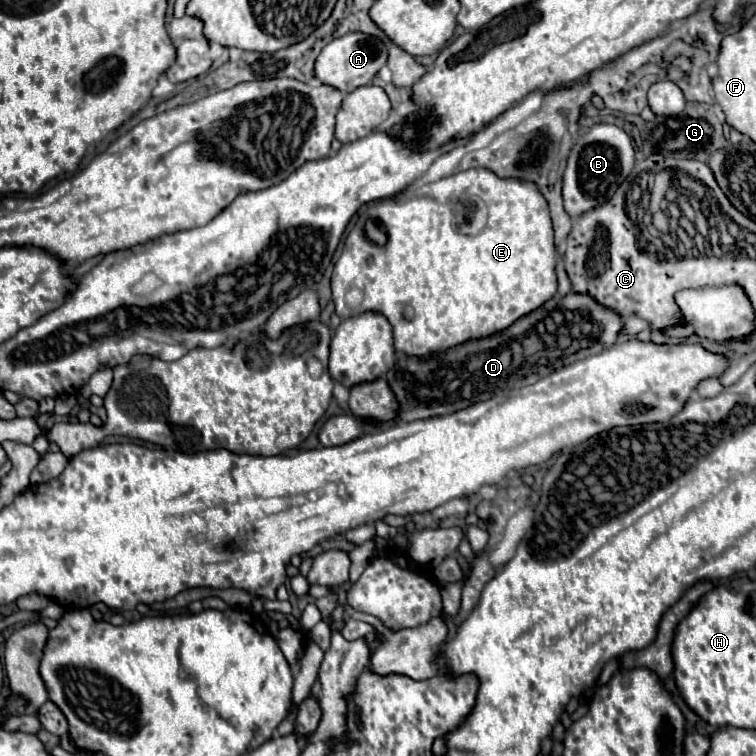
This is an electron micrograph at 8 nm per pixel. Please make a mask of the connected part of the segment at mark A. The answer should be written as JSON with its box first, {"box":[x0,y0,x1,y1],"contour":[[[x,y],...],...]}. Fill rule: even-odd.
{"box":[315,33,387,91],"contour":[[[347,33],[343,37],[333,39],[329,45],[323,47],[321,55],[315,61],[315,75],[331,87],[337,87],[339,91],[353,91],[357,87],[367,85],[377,73],[379,69],[387,63],[387,47],[381,39],[373,37],[373,35],[365,35],[365,33]]]}

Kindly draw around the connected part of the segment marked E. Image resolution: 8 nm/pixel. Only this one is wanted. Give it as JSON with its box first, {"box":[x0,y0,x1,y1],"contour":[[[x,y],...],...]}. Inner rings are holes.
{"box":[331,169,557,357],"contour":[[[469,169],[435,183],[427,183],[405,197],[375,201],[359,215],[345,239],[343,253],[333,269],[331,291],[335,311],[341,317],[351,317],[361,311],[383,313],[393,325],[395,349],[407,355],[427,357],[435,351],[443,351],[443,347],[491,335],[491,331],[509,327],[519,319],[519,315],[541,307],[557,293],[553,223],[547,201],[535,183],[515,177],[499,179],[487,169]],[[461,193],[479,195],[487,203],[489,219],[485,229],[477,235],[461,235],[451,227],[451,209]],[[353,287],[363,291],[363,301],[357,311],[349,311],[345,303],[345,293]]]}

